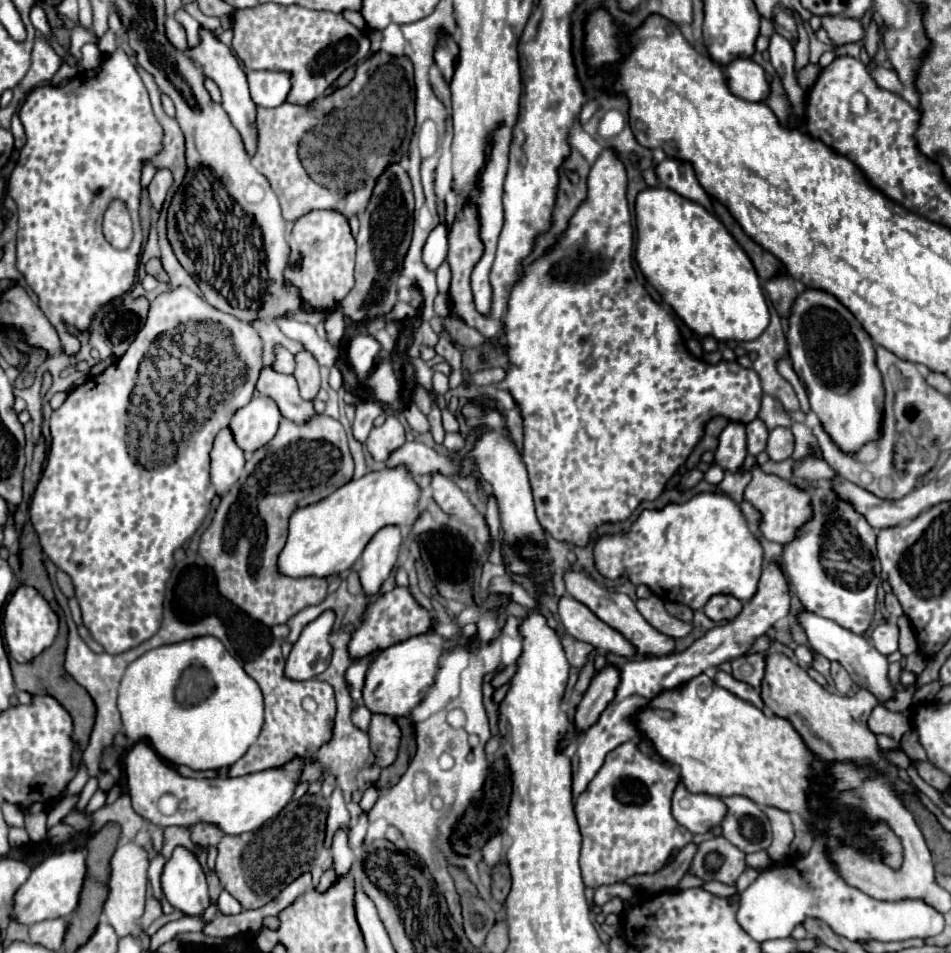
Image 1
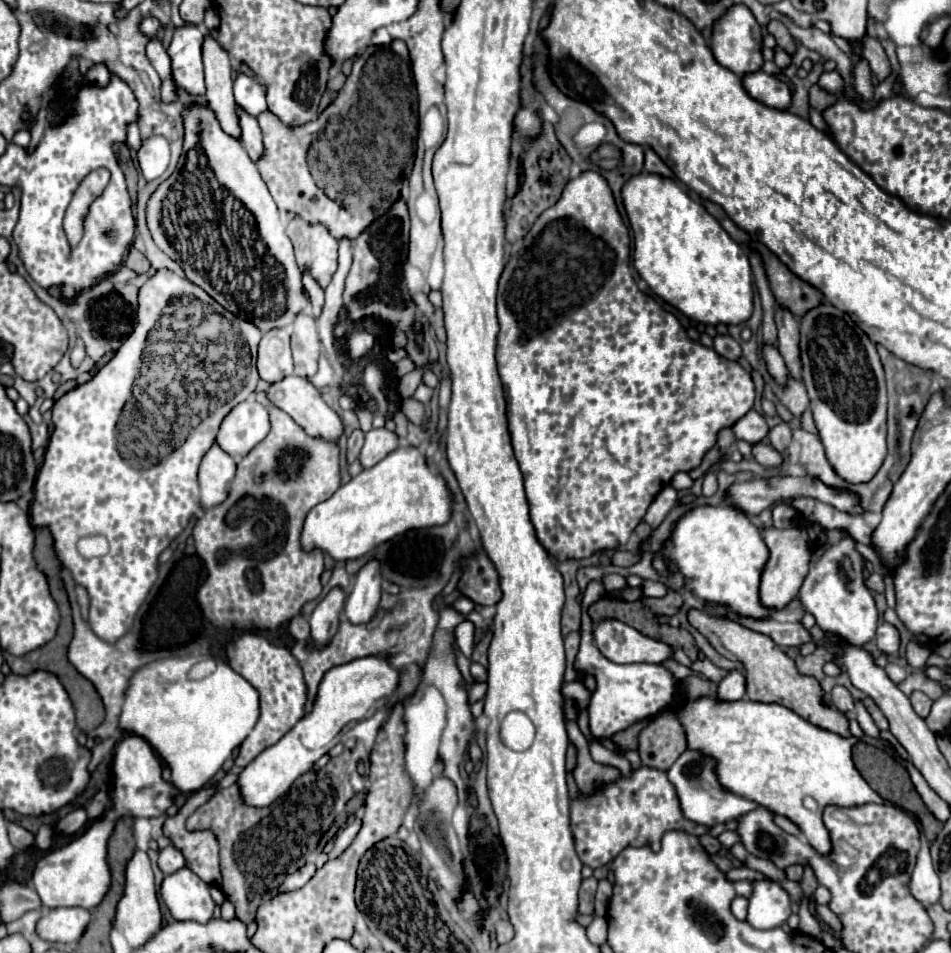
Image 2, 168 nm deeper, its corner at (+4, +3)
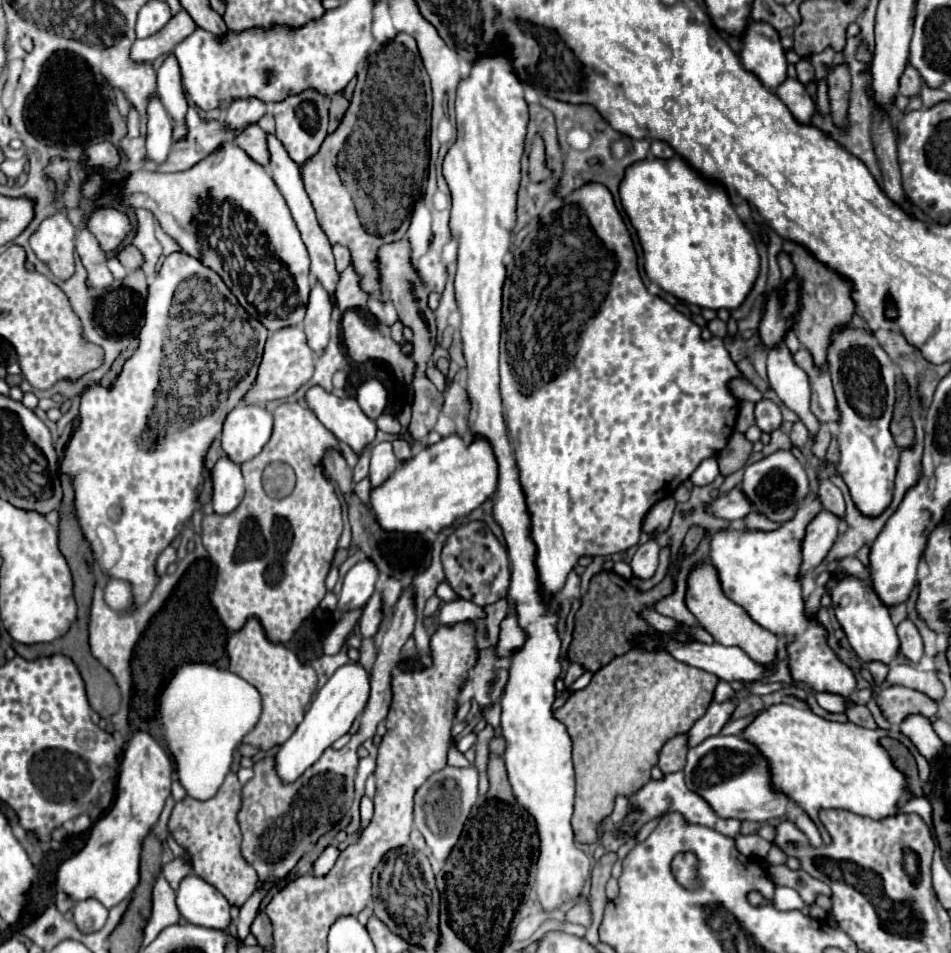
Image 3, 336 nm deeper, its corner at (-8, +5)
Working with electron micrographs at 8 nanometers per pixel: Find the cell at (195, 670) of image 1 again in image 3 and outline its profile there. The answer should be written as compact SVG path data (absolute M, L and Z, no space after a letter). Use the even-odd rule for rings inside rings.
M186 662L174 670L158 698L158 720L188 796L208 800L216 794L230 772L234 750L258 724L260 714L260 692L238 674L204 662Z

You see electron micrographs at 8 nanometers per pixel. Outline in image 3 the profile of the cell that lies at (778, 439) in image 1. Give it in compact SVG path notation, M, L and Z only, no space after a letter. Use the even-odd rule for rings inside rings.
M800 420L790 430L790 442L794 444L794 448L802 448L808 444L808 430Z

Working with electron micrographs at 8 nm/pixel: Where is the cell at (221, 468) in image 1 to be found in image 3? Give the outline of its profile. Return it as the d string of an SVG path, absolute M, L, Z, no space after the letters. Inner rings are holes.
M222 456L212 468L212 510L216 514L232 512L244 498L244 480L240 466L228 456Z

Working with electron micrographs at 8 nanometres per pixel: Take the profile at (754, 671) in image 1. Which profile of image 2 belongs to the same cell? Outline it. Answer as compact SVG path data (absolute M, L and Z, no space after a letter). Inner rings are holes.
M738 670L728 672L728 676L718 684L716 690L716 700L720 702L734 702L734 700L742 700L746 692L746 680Z

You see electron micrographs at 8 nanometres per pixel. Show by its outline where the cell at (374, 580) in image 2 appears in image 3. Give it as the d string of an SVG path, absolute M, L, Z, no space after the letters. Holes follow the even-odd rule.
M374 592L372 598L362 608L362 616L360 616L360 622L358 622L360 632L364 636L374 636L378 632L380 622L382 622L382 596L378 592Z

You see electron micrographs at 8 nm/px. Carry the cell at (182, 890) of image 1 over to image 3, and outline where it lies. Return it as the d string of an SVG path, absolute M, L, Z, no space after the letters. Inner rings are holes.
M188 874L176 892L180 914L190 922L206 928L226 930L230 924L228 900L204 878Z

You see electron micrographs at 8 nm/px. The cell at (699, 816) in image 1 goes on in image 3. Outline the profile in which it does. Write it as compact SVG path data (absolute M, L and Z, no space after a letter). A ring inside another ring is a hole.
M718 734L690 748L684 776L686 786L702 796L720 818L768 822L772 818L782 818L790 802L784 794L770 788L768 762L764 762L760 752L740 736Z

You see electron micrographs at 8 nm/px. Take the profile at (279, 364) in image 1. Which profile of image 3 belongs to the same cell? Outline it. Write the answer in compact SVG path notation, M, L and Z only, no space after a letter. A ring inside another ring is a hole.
M302 326L282 328L268 336L260 370L258 370L258 378L256 378L256 386L252 386L252 390L244 396L244 402L250 404L250 402L268 402L276 398L286 398L294 394L302 384L306 384L312 372L314 372L314 354L306 344Z

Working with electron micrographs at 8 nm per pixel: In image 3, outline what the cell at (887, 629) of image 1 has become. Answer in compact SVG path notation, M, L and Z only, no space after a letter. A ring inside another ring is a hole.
M904 620L898 624L898 638L900 638L900 652L912 660L914 664L918 664L918 660L922 658L924 650L922 650L922 638L918 634L918 628L910 622L910 620Z

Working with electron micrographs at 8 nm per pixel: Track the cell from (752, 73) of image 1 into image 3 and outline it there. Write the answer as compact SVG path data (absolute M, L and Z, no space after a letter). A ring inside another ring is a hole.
M786 78L774 92L788 106L788 110L792 112L792 116L798 122L804 122L804 124L810 122L810 118L814 114L814 100L806 92L806 88L804 88L804 84L800 80Z

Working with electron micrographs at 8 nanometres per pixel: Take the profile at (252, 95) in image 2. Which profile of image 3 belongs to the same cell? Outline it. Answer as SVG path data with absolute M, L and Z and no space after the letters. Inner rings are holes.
M238 98L224 112L224 120L232 130L242 130L248 124L258 122L268 110L268 104L258 98Z

